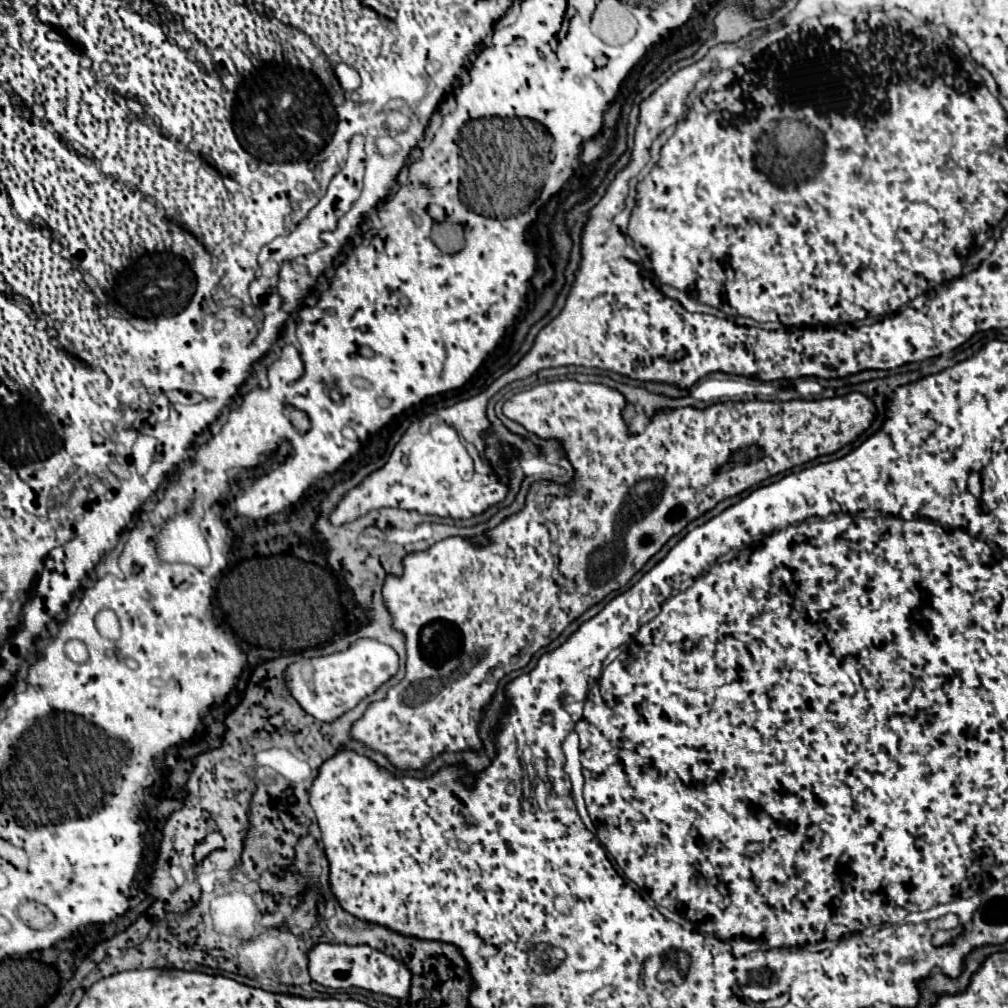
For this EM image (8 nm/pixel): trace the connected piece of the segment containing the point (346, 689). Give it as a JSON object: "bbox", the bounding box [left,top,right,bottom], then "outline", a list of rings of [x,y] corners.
{"bbox":[287,638,399,722],"outline":[[[373,638],[355,640],[347,650],[313,658],[313,670],[309,662],[295,662],[287,666],[287,690],[299,702],[299,706],[317,720],[329,722],[343,712],[355,708],[355,704],[373,694],[383,682],[387,682],[399,668],[397,652]]]}

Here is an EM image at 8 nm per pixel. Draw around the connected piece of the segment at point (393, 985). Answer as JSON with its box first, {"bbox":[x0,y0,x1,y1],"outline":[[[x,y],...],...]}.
{"bbox":[307,942,411,998],"outline":[[[319,942],[313,944],[311,950],[307,952],[309,960],[309,976],[327,988],[365,988],[377,994],[393,996],[393,998],[405,998],[409,996],[411,988],[411,970],[405,964],[399,964],[399,960],[367,946],[367,944],[329,944],[329,942]]]}

